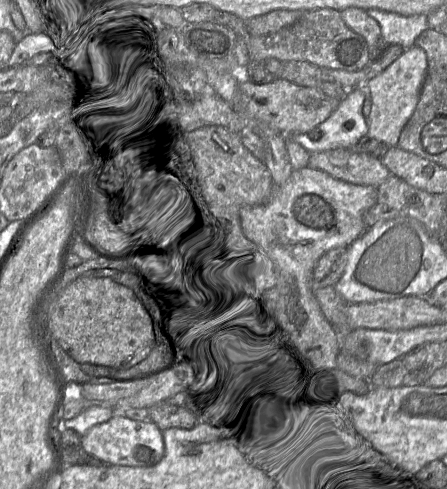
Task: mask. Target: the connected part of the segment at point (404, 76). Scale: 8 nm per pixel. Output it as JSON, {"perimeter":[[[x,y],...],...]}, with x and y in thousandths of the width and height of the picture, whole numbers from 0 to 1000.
{"perimeter":[[[926,92],[875,129],[859,145],[821,166],[830,194],[830,229],[821,243],[823,276],[870,301],[888,299],[899,264],[919,241],[955,151],[951,104]]]}

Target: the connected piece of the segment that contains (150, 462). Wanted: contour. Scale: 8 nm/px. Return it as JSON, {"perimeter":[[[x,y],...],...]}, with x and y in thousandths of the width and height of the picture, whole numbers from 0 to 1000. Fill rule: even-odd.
{"perimeter":[[[257,845],[242,861],[199,877],[181,892],[181,914],[201,939],[224,947],[295,955],[345,953],[369,922],[362,879],[345,863],[295,859],[275,845]]]}

